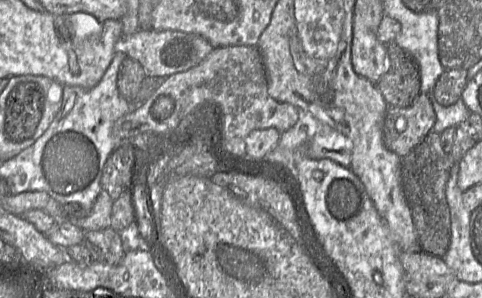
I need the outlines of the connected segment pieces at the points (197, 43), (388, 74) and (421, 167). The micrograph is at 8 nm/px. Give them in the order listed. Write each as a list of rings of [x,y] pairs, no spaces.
[[[139,29],[131,35],[123,35],[115,44],[115,52],[123,52],[137,60],[149,76],[166,78],[198,65],[206,58],[214,47],[203,36],[175,30],[157,31]]]
[[[396,42],[386,45],[386,49],[387,69],[376,86],[388,106],[409,107],[421,93],[419,68]]]
[[[431,131],[407,155],[401,158],[401,178],[411,209],[421,251],[443,258],[451,240],[451,218],[446,199],[446,185],[454,160],[441,146],[440,135]]]

